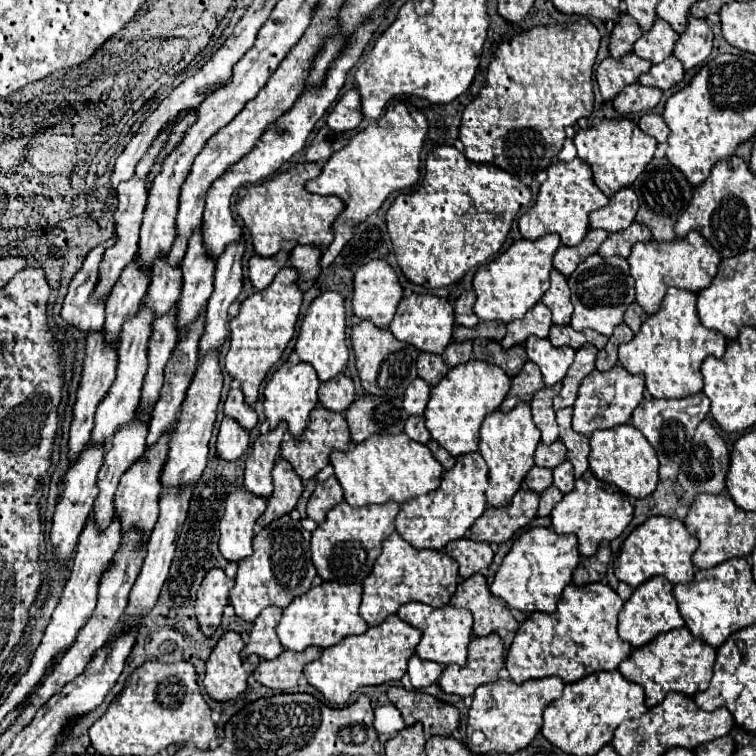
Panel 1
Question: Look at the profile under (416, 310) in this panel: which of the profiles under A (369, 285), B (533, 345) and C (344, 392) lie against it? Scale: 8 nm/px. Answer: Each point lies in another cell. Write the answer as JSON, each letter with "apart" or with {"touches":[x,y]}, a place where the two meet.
{"A":{"touches":[395,311]},"B":"apart","C":"apart"}

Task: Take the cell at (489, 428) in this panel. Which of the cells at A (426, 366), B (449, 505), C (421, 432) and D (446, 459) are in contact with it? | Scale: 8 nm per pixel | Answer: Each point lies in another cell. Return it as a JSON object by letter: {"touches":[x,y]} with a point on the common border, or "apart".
{"A":"apart","B":{"touches":[487,475]},"C":"apart","D":"apart"}

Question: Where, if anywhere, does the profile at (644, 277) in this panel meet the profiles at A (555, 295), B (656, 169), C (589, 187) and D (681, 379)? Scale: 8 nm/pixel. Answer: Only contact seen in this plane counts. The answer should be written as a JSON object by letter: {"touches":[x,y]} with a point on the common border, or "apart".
{"A":"apart","B":{"touches":[663,241]},"C":"apart","D":{"touches":[666,292]}}

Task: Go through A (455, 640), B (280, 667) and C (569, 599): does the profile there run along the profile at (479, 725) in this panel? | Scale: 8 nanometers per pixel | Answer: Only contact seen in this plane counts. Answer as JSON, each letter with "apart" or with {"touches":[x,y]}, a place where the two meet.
{"A":"apart","B":"apart","C":{"touches":[537,678]}}

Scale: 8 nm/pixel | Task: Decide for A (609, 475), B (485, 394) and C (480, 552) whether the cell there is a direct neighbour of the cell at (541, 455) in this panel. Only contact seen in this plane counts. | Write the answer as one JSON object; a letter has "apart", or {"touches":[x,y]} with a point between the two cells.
{"A":"apart","B":"apart","C":"apart"}

